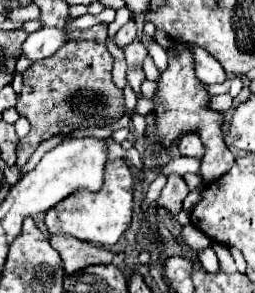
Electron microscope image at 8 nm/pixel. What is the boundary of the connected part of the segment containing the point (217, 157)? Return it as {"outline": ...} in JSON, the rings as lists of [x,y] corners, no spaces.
{"outline":[[[183,51],[179,57],[173,57],[169,53],[169,69],[165,73],[161,73],[161,79],[157,83],[159,83],[159,91],[157,91],[157,97],[155,97],[155,103],[157,103],[155,115],[157,115],[159,143],[171,145],[171,141],[181,137],[185,131],[195,131],[195,133],[199,133],[199,137],[205,145],[205,155],[203,155],[203,161],[201,161],[201,173],[205,177],[213,177],[213,179],[223,175],[233,165],[235,157],[227,149],[223,135],[221,135],[223,115],[217,113],[217,111],[209,111],[205,107],[207,101],[211,99],[211,95],[207,93],[205,85],[195,77],[191,53]]]}

